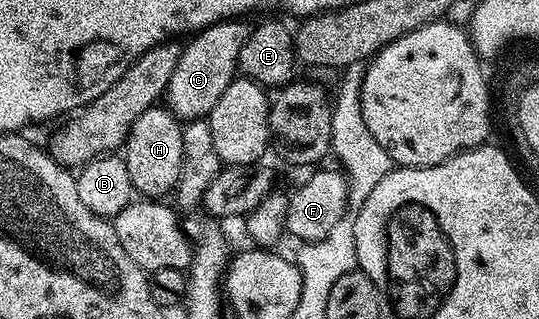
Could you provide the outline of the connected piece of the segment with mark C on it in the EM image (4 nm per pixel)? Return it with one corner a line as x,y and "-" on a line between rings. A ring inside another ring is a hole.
244,17
229,18
225,22
211,24
205,30
196,31
182,47
179,60
175,64
175,72
171,72
171,80
163,95
164,105
179,120
205,118
219,104
219,96
227,92
227,88
238,77
237,61
239,48
252,32
254,23

